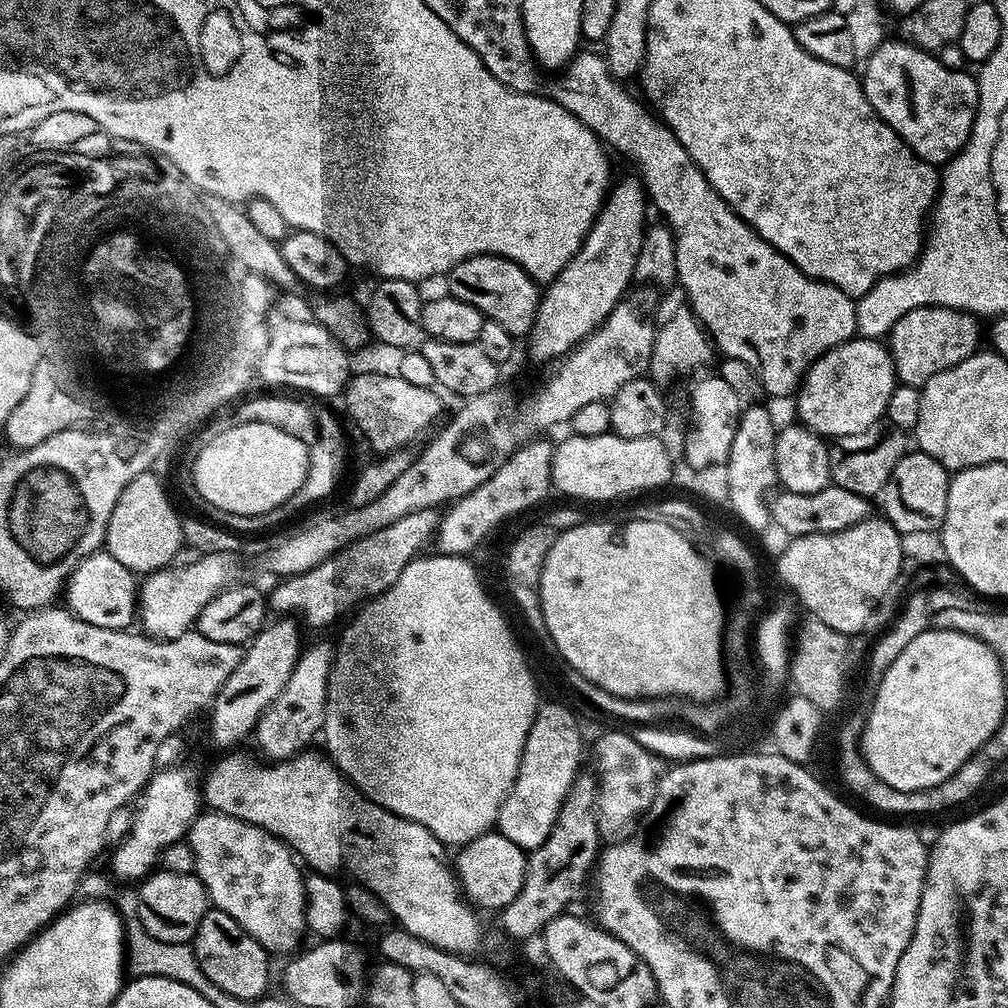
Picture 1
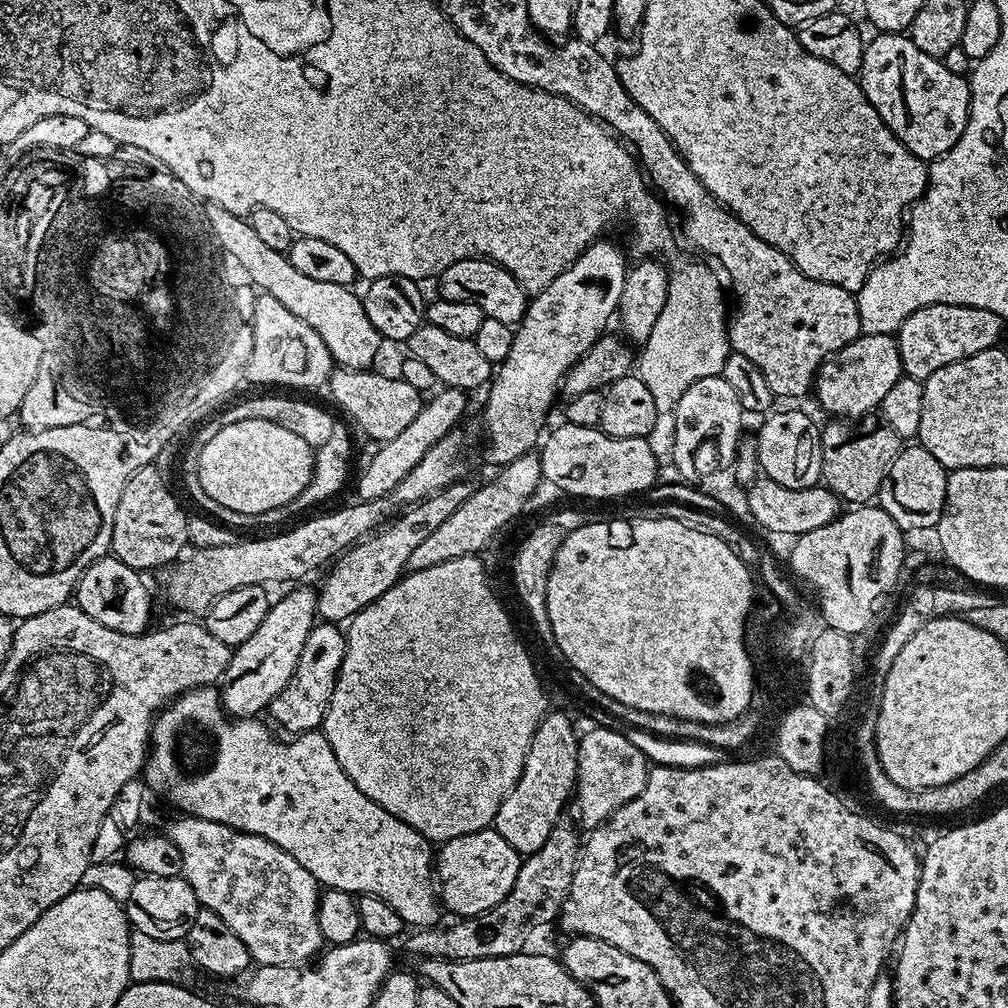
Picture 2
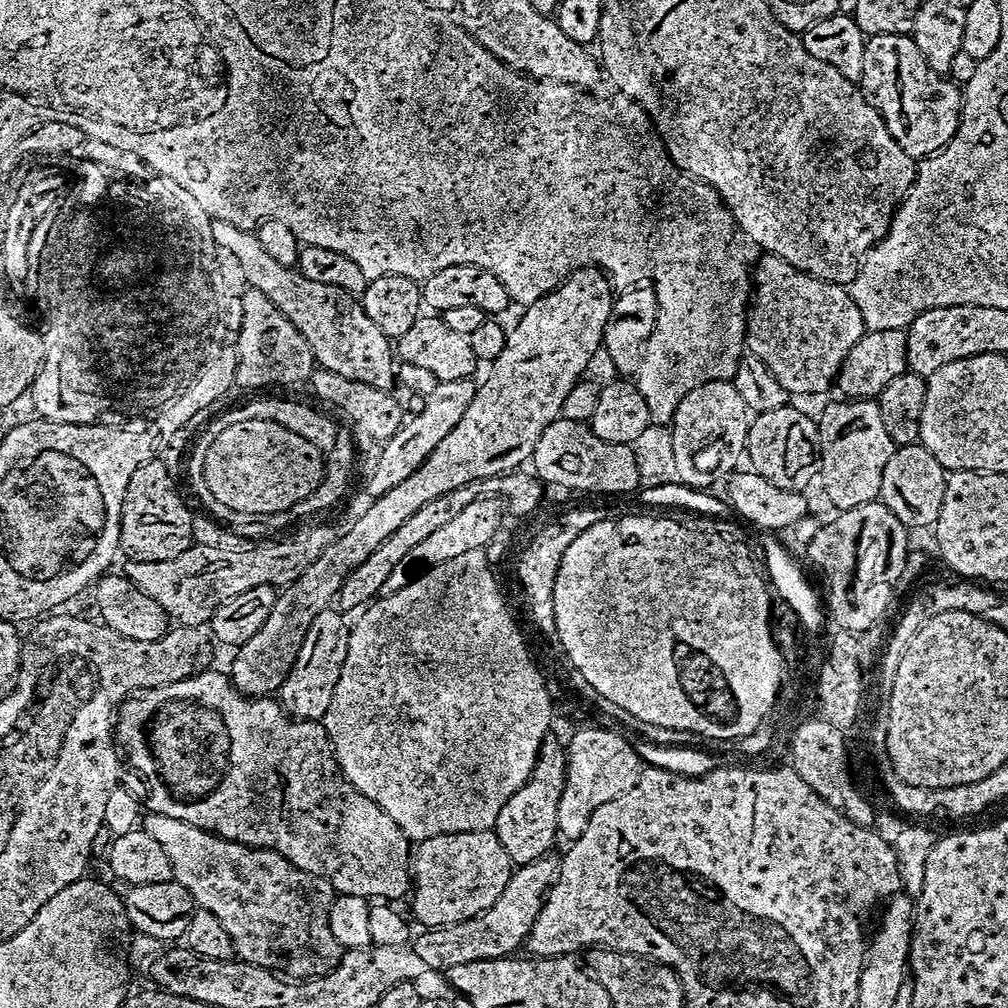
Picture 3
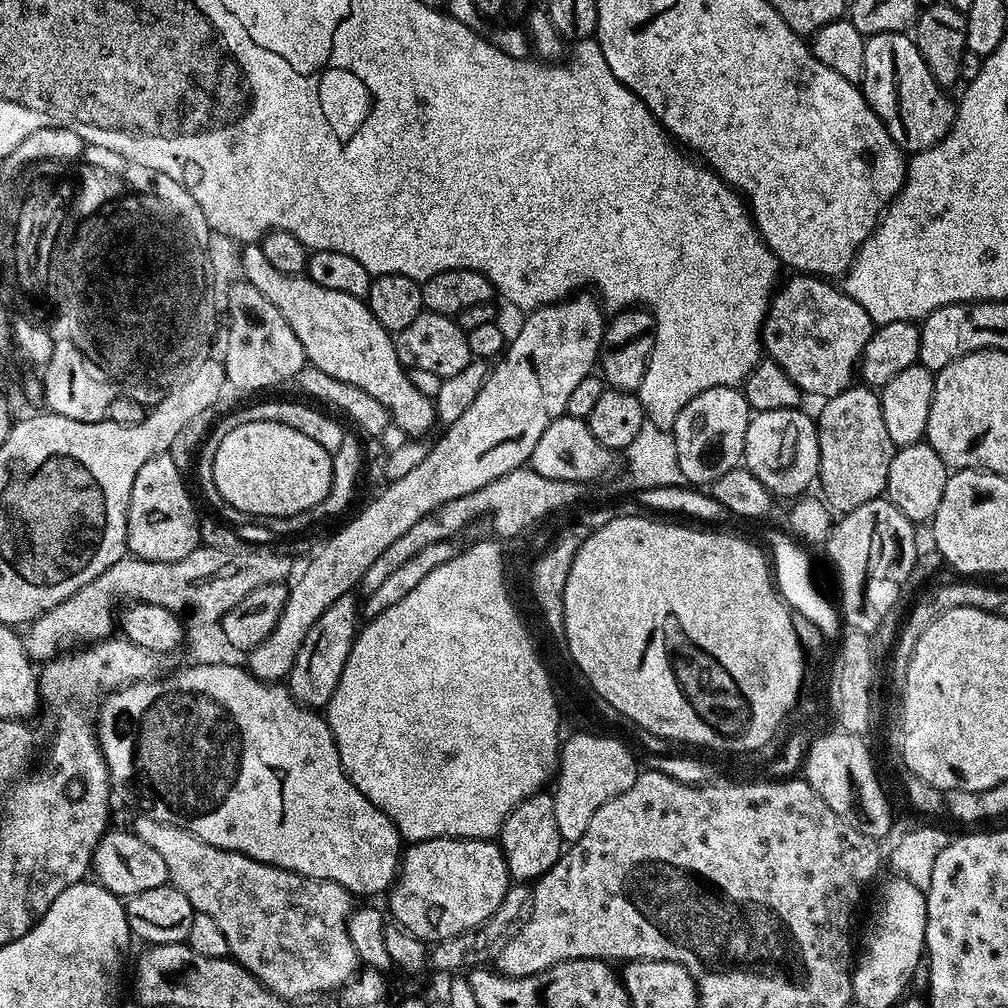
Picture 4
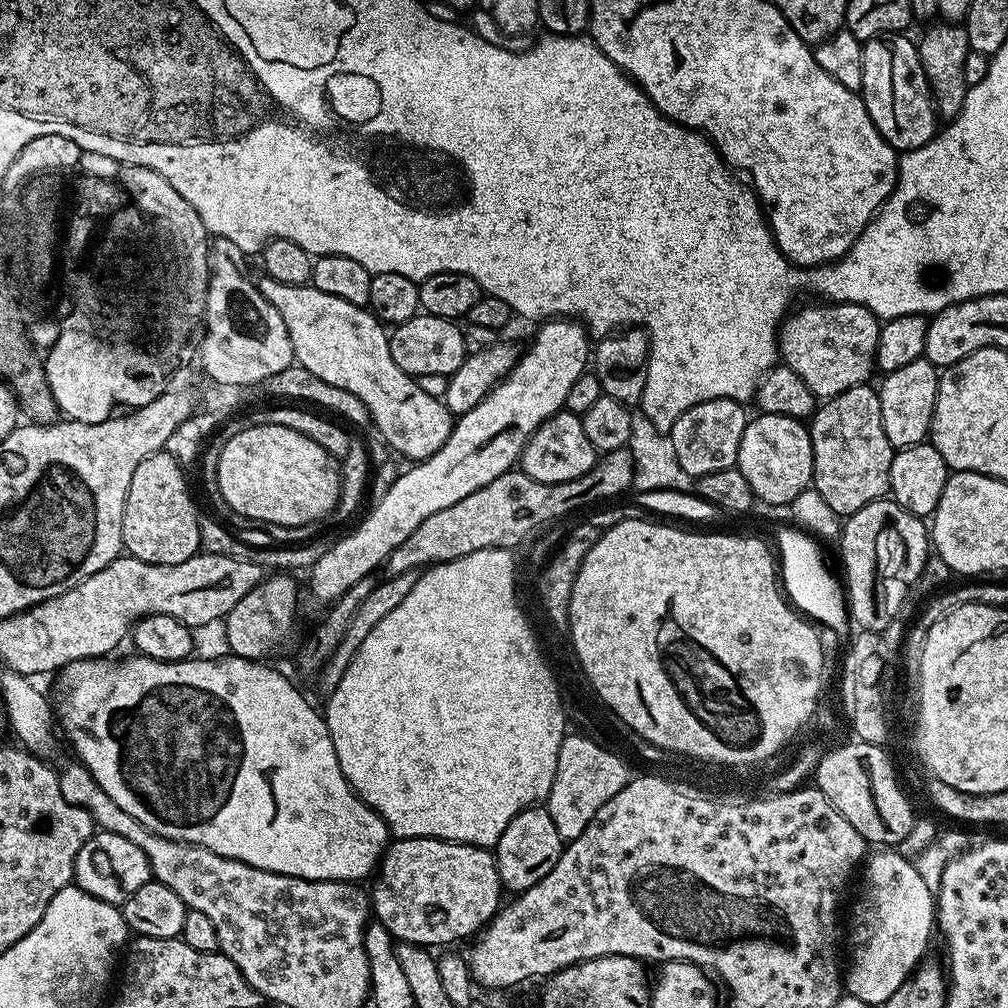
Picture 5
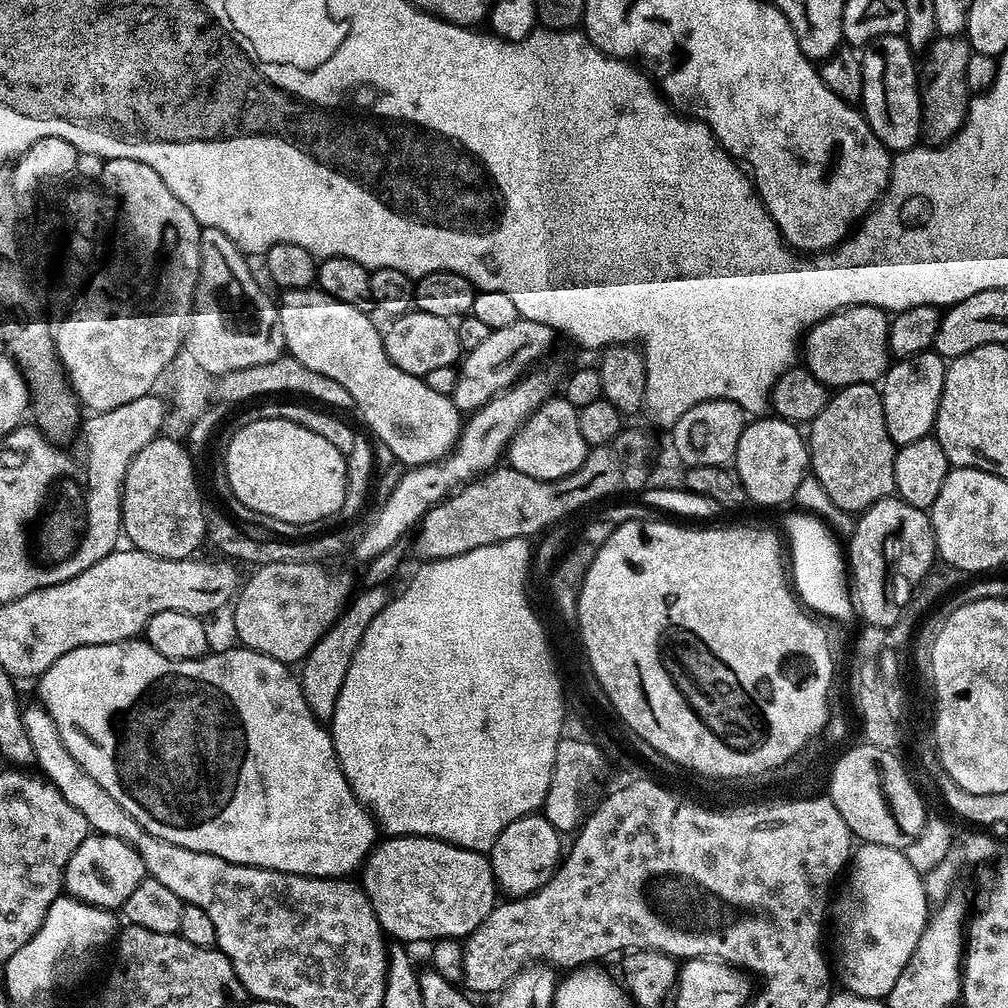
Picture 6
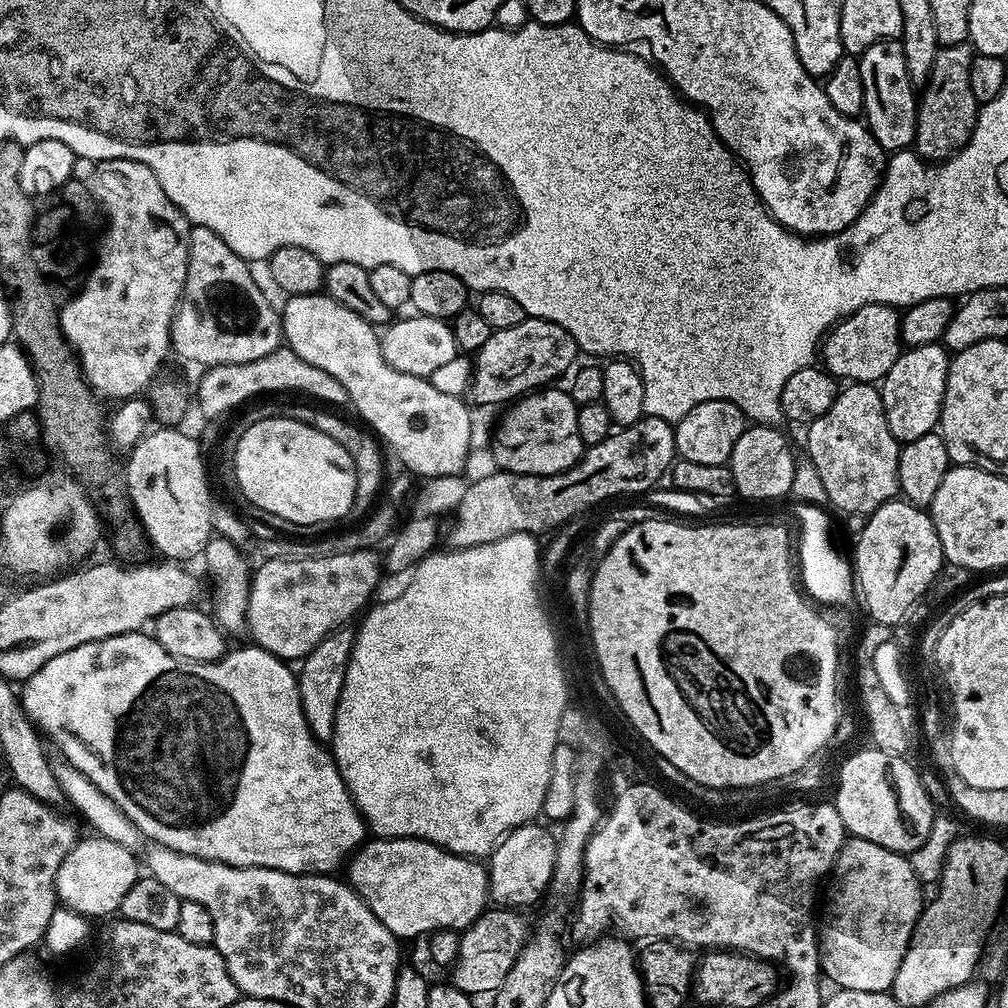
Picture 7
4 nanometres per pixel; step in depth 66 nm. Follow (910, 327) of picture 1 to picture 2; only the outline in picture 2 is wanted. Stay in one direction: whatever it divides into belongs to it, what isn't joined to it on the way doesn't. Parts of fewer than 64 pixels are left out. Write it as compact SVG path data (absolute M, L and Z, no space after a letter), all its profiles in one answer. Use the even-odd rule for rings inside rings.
M949 304L922 306L922 310L914 310L914 314L910 314L910 318L902 322L899 332L895 333L903 375L926 381L934 370L942 370L942 366L950 366L950 362L997 347L1004 328L1006 321L990 310Z

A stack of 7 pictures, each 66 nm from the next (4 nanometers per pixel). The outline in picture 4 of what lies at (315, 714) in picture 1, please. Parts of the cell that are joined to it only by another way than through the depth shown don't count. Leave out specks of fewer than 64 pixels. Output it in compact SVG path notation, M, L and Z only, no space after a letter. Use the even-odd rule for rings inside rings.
M349 594L338 598L338 602L330 602L326 610L322 610L322 618L310 626L310 634L306 634L306 642L302 642L302 650L298 650L298 658L294 658L294 666L286 677L286 687L305 708L313 710L327 709L330 698L338 686L338 678L342 678L342 670L346 666L346 658L352 649L352 643L358 635L358 600Z

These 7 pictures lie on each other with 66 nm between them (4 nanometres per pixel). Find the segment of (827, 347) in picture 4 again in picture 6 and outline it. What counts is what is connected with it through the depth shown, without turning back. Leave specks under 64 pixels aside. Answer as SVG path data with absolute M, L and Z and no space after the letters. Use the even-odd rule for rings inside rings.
M869 304L842 308L807 329L802 340L802 360L807 370L832 390L851 384L876 384L890 367L889 313Z

